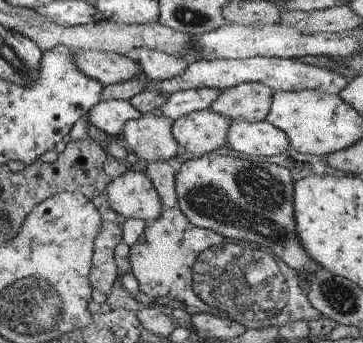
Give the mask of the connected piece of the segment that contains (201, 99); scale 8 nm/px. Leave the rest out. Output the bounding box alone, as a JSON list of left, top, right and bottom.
[160,87,221,121]

